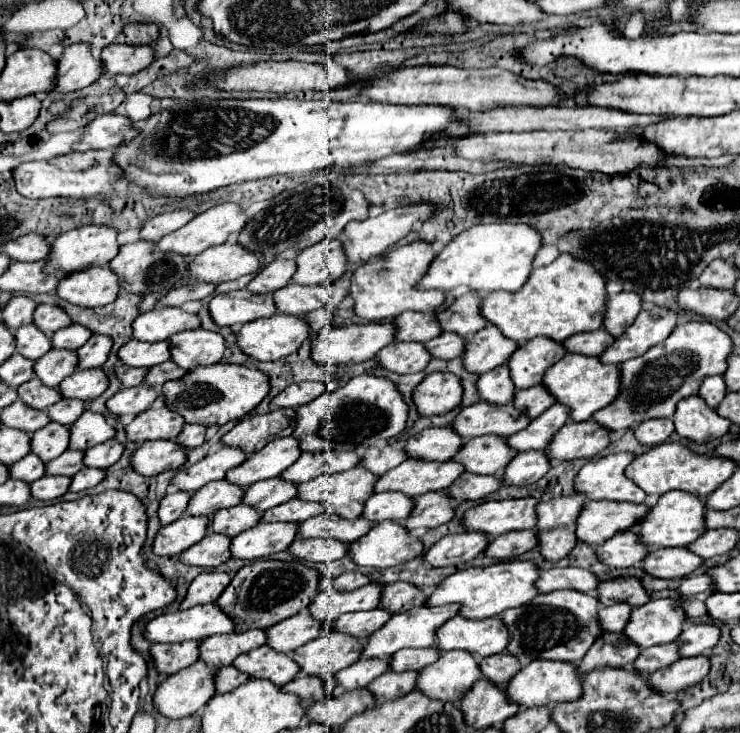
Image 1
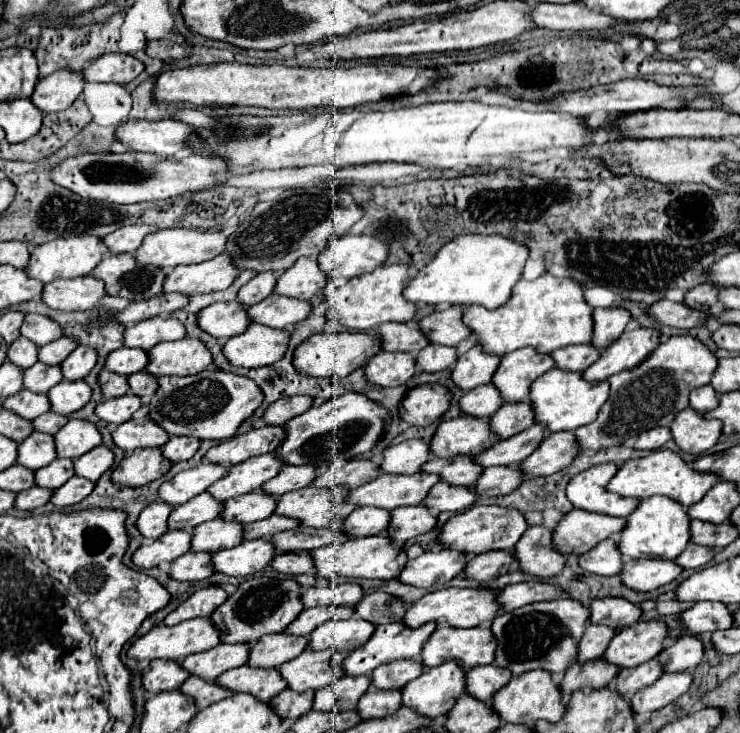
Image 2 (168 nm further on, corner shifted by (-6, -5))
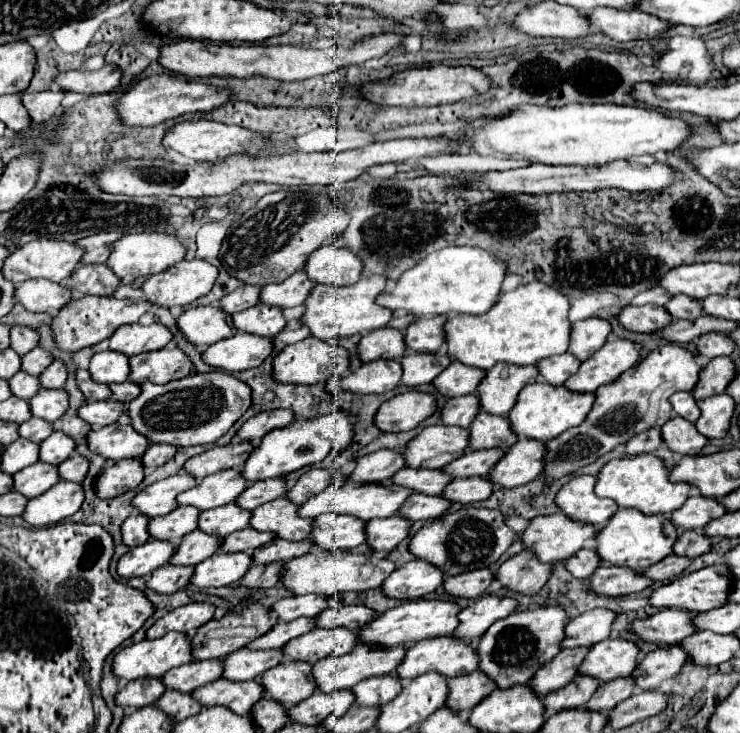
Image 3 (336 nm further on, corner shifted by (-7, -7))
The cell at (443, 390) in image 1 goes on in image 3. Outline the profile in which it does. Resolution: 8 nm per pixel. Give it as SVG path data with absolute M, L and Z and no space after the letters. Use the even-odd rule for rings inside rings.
M408 390L384 402L374 422L382 432L404 432L416 428L420 422L430 418L436 408L436 398L432 394Z

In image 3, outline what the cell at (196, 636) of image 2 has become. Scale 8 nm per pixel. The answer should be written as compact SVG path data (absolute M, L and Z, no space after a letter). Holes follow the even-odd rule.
M168 632L158 640L142 640L122 648L114 656L114 674L124 680L162 678L170 668L192 660L190 636L184 632Z

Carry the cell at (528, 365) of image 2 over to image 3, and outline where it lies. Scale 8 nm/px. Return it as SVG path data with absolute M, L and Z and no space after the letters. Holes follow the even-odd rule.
M496 364L478 386L480 410L488 414L508 414L524 386L538 382L540 372L536 366L518 368L516 364Z

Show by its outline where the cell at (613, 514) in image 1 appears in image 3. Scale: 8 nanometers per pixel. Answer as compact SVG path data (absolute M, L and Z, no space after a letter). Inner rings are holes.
M558 512L534 518L524 530L522 540L526 548L536 552L538 560L560 562L574 556L578 548L592 544L594 532L598 532L598 528L578 524L578 520L570 520L570 516L562 516L562 512Z

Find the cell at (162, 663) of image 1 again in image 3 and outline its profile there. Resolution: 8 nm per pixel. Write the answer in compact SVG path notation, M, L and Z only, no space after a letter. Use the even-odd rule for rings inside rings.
M160 678L154 680L130 680L130 684L124 684L124 688L116 694L116 702L126 708L126 706L148 706L154 704L154 700L158 700L158 696L162 696L162 692L166 692L166 688L162 688Z

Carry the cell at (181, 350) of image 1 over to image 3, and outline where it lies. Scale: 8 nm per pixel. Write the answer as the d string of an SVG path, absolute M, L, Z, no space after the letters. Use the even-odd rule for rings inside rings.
M176 346L146 352L130 358L130 380L136 384L154 382L166 384L192 374L190 358Z

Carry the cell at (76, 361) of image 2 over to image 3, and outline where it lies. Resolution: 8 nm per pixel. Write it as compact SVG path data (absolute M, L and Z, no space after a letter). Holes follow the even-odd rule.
M54 360L46 372L40 374L40 384L42 388L64 388L68 378L68 368L62 360Z

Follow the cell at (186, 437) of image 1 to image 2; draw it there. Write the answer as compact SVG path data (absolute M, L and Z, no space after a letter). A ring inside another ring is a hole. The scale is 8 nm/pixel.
M173 436L165 442L165 446L161 446L161 452L167 460L171 462L181 462L181 460L189 460L197 448L199 448L201 440L197 438L185 438L185 436Z

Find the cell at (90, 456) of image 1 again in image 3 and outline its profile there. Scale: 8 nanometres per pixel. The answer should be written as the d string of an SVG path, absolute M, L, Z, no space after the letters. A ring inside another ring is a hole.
M72 454L64 464L60 464L60 478L62 480L72 480L72 482L82 482L88 474L90 462L88 458L80 454Z

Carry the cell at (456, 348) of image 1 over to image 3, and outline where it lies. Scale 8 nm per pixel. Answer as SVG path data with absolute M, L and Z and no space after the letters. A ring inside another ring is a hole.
M410 352L402 358L402 384L406 386L420 386L420 384L428 384L434 380L434 376L438 376L440 372L444 372L450 364L450 356L442 354L442 352Z

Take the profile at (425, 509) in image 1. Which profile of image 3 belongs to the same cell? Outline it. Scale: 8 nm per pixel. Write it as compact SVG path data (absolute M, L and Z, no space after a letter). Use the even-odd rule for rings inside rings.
M394 514L388 518L374 518L366 524L368 546L374 548L376 552L382 552L382 550L390 552L410 536L410 526L412 522L400 514Z

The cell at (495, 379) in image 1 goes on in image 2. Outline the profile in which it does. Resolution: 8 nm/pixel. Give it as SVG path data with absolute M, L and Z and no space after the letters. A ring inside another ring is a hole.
M489 384L477 386L477 390L469 390L459 398L459 408L463 414L481 420L489 420L489 414L493 414L493 410L497 410L501 404L501 394L497 394L497 390L493 390Z

